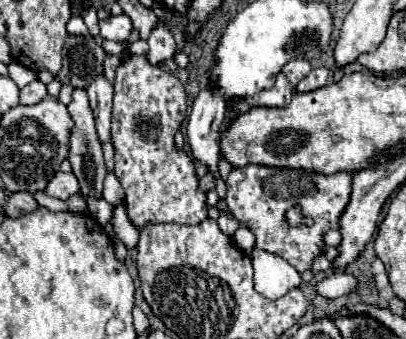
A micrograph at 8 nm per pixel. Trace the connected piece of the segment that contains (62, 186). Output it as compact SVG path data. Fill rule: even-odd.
M58 171L58 173L50 179L50 183L48 183L48 187L46 187L44 191L46 191L50 197L68 199L70 195L78 193L78 181L76 181L74 173L62 173L62 171Z

